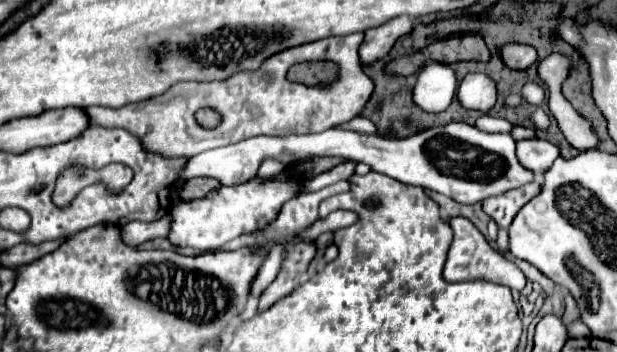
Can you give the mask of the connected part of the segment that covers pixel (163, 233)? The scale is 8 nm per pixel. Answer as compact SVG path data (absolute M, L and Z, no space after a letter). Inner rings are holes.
M167 213L160 220L152 223L133 221L121 228L121 238L125 244L137 247L157 237L167 237L171 223L171 215Z

